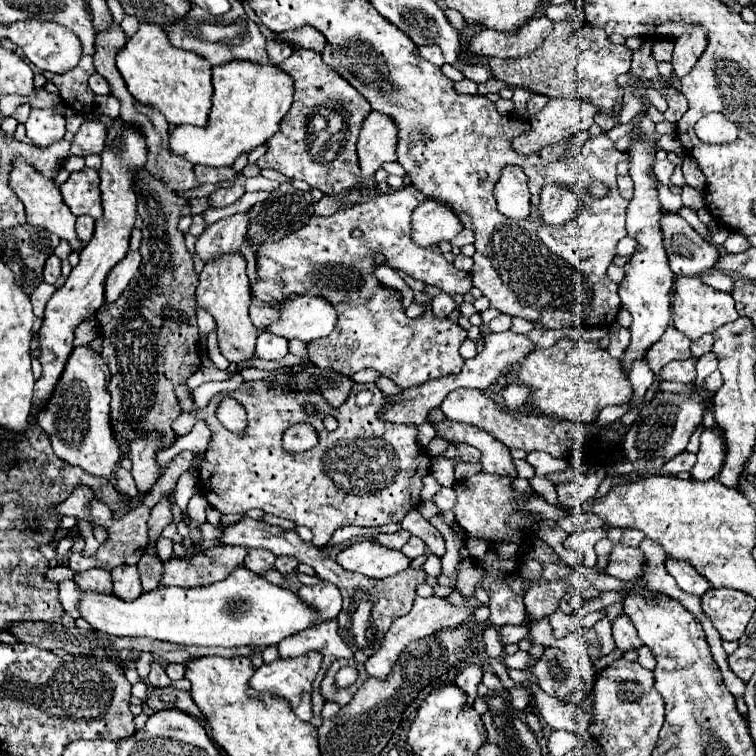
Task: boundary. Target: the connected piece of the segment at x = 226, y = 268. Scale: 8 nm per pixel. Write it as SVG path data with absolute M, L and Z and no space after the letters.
M240 252L220 256L214 262L208 262L204 270L200 272L200 284L196 290L196 302L200 308L210 312L218 324L218 344L220 352L234 364L252 358L254 354L254 342L258 336L258 330L248 318L250 308L250 284L246 276L246 260Z

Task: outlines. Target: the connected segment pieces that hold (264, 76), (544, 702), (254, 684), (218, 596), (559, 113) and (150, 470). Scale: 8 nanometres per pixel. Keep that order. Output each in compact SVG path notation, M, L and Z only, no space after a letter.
M230 62L212 68L212 110L206 126L180 124L170 132L168 148L172 154L188 160L192 166L232 166L242 154L262 146L270 136L280 130L280 122L292 104L292 78L280 68L268 64Z
M524 681L522 684L534 690L534 694L536 694L536 706L540 710L542 720L548 726L552 726L554 730L572 730L580 738L580 744L582 744L584 738L588 738L588 726L590 724L588 724L586 714L578 706L558 702L556 698L548 696L546 692L542 692L540 686L534 684L534 682Z
M310 652L306 656L298 656L298 658L290 658L290 660L278 658L272 664L264 664L254 672L254 676L250 678L250 688L254 688L256 692L270 692L272 696L280 696L280 698L288 700L294 714L298 718L310 722L310 718L312 718L312 682L321 668L321 663L322 654L318 654L318 652Z
M236 568L226 580L202 588L158 586L136 600L118 600L114 594L84 592L78 600L80 616L94 628L112 636L148 636L184 646L272 646L308 628L314 610L288 590L270 584L248 568Z
M568 96L568 98L550 98L548 104L530 118L532 124L532 132L526 132L524 136L518 136L514 140L514 150L520 154L532 154L542 150L548 144L558 142L564 136L576 134L580 130L586 130L592 126L594 116L598 114L598 108L594 108L594 104L590 104L590 100L582 100L582 96Z
M142 434L138 440L130 444L128 458L132 460L132 476L140 492L146 492L156 478L160 476L160 466L156 462L158 452L162 450L162 434Z

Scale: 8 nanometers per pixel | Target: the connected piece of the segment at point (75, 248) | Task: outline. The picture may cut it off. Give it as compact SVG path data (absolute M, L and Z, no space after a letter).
M16 160L14 162L14 170L10 174L10 188L14 188L14 192L18 194L18 198L24 202L26 214L28 214L28 224L32 226L40 226L44 230L50 230L52 234L56 234L60 240L66 240L72 248L72 252L80 252L82 250L82 242L76 236L74 224L76 224L76 216L70 212L70 208L64 204L60 190L54 186L52 178L46 178L42 174L38 174L32 166L28 166L24 160Z

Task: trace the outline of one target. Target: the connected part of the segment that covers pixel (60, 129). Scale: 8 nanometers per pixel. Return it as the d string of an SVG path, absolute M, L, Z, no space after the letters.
M32 108L26 120L26 136L32 140L34 146L48 148L50 144L62 140L64 134L66 134L64 116L60 112Z

